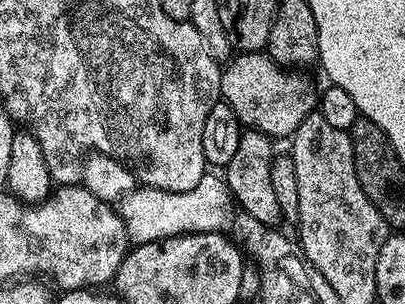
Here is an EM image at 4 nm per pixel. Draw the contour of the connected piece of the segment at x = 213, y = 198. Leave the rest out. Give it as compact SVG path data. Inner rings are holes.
M206 171L203 179L191 187L191 191L163 191L138 187L131 195L119 202L119 212L125 223L125 230L133 245L151 243L184 233L215 233L228 230L229 220L235 213L235 202L224 176L217 177L213 171Z

